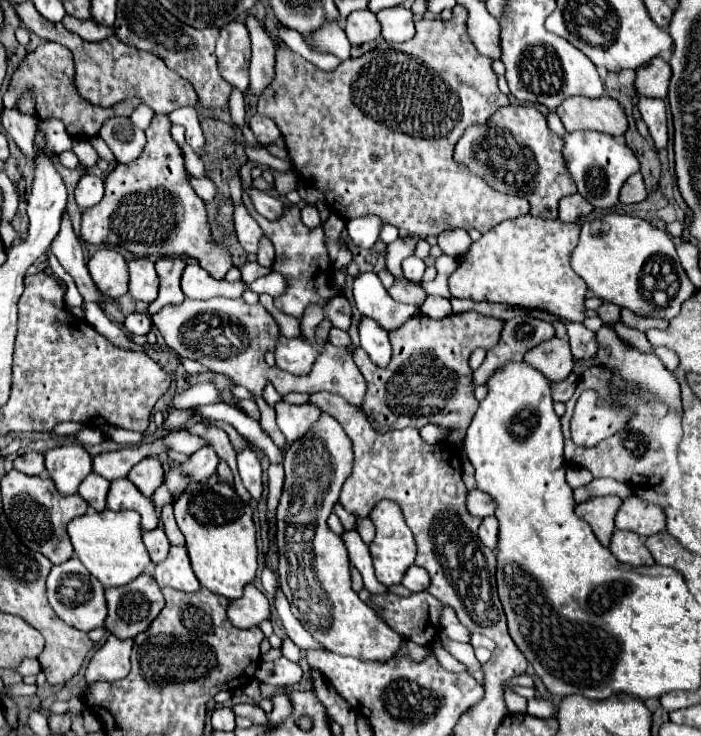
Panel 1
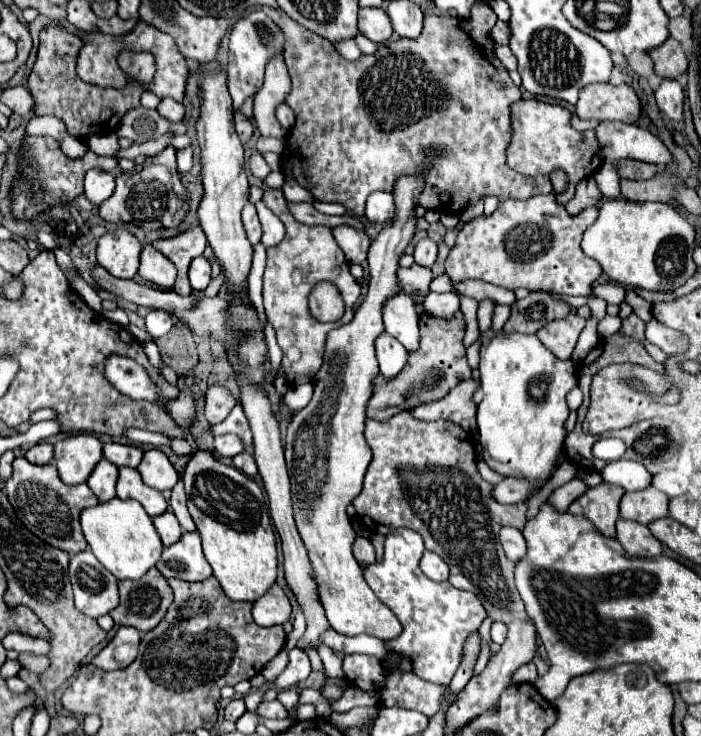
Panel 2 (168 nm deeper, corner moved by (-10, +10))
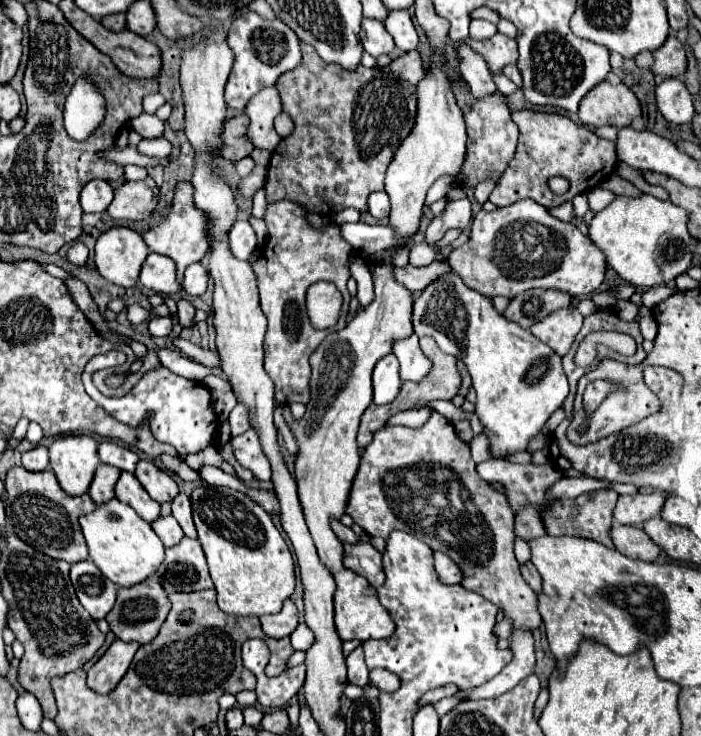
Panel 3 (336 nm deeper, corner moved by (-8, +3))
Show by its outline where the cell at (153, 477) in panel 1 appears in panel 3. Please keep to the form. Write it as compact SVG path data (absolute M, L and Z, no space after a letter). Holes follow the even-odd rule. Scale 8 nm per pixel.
M140 460L134 476L140 480L144 490L160 504L172 502L178 496L178 484L174 482L174 478L164 470L156 468L150 460Z

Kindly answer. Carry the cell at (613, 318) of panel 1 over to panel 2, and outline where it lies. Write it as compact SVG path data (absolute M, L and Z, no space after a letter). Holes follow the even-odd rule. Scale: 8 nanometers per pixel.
M632 289L626 291L626 299L624 299L624 301L632 307L632 311L634 311L644 323L648 323L648 321L652 319L652 311L650 311L652 305L648 305L644 299L640 299Z

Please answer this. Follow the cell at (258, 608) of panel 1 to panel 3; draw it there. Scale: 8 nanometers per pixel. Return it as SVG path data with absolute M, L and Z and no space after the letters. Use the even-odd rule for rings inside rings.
M286 600L278 614L262 616L260 622L262 622L262 630L270 638L284 638L284 636L290 636L296 630L296 626L298 626L298 610L296 610L292 600Z

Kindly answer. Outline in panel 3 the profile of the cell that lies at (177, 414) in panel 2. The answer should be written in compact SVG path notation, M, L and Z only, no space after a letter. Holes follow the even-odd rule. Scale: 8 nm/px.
M112 350L112 352L106 352L106 354L94 356L86 364L86 368L82 372L82 384L88 392L88 396L100 408L104 408L112 418L120 420L122 424L126 424L130 428L140 428L142 422L144 422L144 414L152 412L152 418L148 422L148 428L150 428L152 436L158 442L166 442L166 444L174 446L176 452L178 452L178 460L184 460L188 454L198 454L206 446L214 444L214 440L218 438L220 420L216 416L210 390L198 380L188 380L188 378L182 378L182 376L170 372L164 366L156 366L142 376L140 382L134 386L134 390L130 394L126 394L122 398L102 396L96 390L96 386L92 384L92 372L96 372L100 368L110 368L110 364L124 364L124 360L126 360L124 352Z

